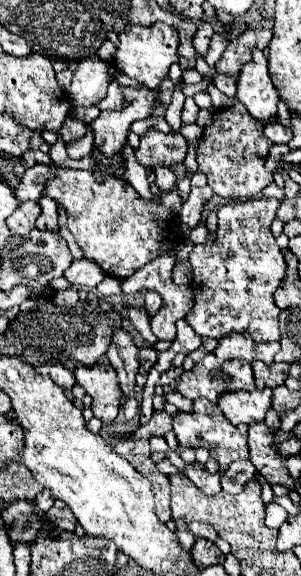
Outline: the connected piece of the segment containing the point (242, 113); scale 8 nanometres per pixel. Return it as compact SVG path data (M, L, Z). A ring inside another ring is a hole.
M235 102L229 108L217 110L211 126L203 130L203 144L199 144L197 150L197 164L199 170L207 174L209 186L217 196L229 200L255 198L273 182L273 172L265 170L265 158L271 146L271 140L263 136L263 122L255 120L243 104Z

